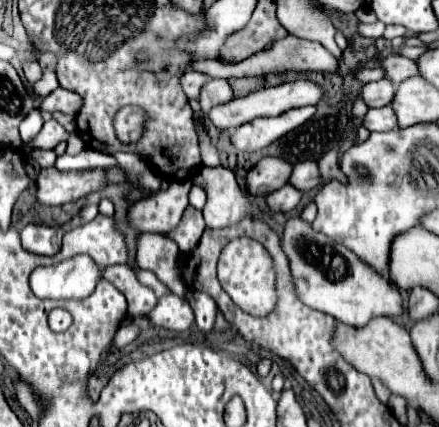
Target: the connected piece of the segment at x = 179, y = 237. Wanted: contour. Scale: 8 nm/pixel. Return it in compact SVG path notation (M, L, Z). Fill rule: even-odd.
M187 207L179 225L173 231L169 231L165 237L173 239L181 251L189 251L199 243L203 231L205 231L205 221L201 211L197 211L195 207Z

